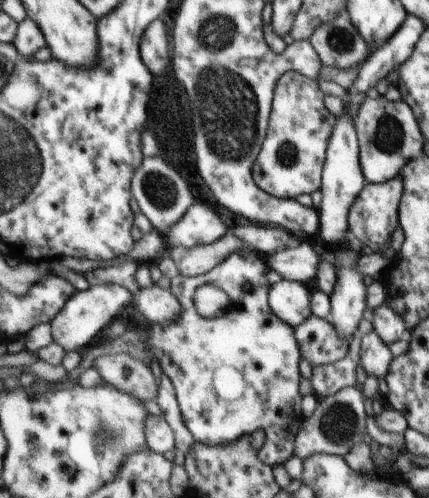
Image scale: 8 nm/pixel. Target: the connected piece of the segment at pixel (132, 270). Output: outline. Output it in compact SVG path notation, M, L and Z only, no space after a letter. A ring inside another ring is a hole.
M136 260L123 262L111 268L96 268L85 272L84 278L90 285L120 285L127 288L132 294L140 288L135 279L139 264Z

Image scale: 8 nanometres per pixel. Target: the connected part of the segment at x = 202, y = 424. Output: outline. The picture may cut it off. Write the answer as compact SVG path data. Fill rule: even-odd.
M240 247L237 251L231 252L220 264L214 266L210 272L192 278L183 277L179 274L176 278L171 279L170 290L181 304L182 310L180 311L180 314L169 323L158 324L149 322L148 329L145 330L138 321L133 318L130 321L131 330L129 332L132 334L138 334L138 336L142 338L144 346L146 346L147 350L152 354L149 358L152 361L157 360L158 364L161 366L163 374L168 376L172 381L173 387L175 388L175 395L177 396L177 401L181 408L181 415L183 416L184 424L188 427L189 432L192 433L196 442L209 445L225 445L228 443L234 443L235 440L242 438L244 435L255 435L256 433L261 433L264 442L257 456L264 464L267 464L269 467L275 467L276 465L283 465L286 460L295 454L295 436L301 429L306 416L304 416L303 410L301 409L303 395L299 391L302 376L299 372L298 362L300 362L301 352L294 334L294 327L290 326L287 322L280 320L280 317L275 315L275 312L270 308L269 290L272 285L266 278L266 271L270 271L270 268L268 268L265 263L265 258L263 256L248 247ZM206 283L212 283L214 286L221 288L231 298L230 308L228 308L226 314L220 318L207 319L200 316L196 310L193 299L194 293L199 286Z

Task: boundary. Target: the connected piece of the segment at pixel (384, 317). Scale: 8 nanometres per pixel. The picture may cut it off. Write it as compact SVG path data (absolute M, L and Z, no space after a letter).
M384 303L374 306L372 324L382 342L387 345L400 341L402 338L407 337L408 334L404 319Z

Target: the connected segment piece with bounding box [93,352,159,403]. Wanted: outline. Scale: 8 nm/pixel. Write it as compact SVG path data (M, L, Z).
M128 352L98 357L93 367L106 383L137 398L141 403L157 397L159 386L152 369Z

